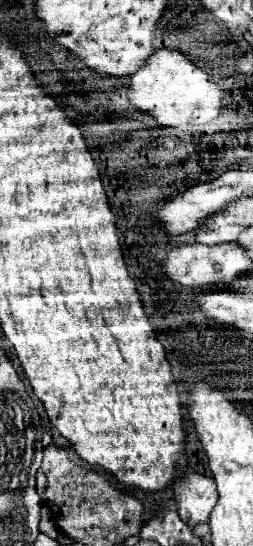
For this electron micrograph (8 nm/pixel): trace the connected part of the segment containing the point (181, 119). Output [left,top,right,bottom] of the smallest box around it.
[127,49,223,135]

